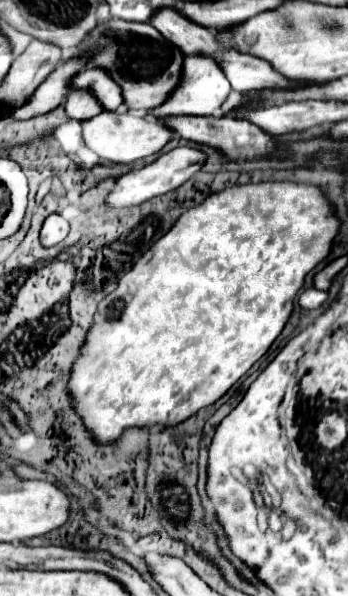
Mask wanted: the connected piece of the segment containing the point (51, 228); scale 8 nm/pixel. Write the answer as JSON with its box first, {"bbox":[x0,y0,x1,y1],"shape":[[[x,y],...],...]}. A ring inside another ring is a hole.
{"bbox":[40,214,68,248],"shape":[[[50,214],[44,220],[42,230],[40,230],[40,242],[42,242],[42,246],[46,246],[46,248],[56,246],[66,236],[68,236],[68,222],[60,214]]]}

